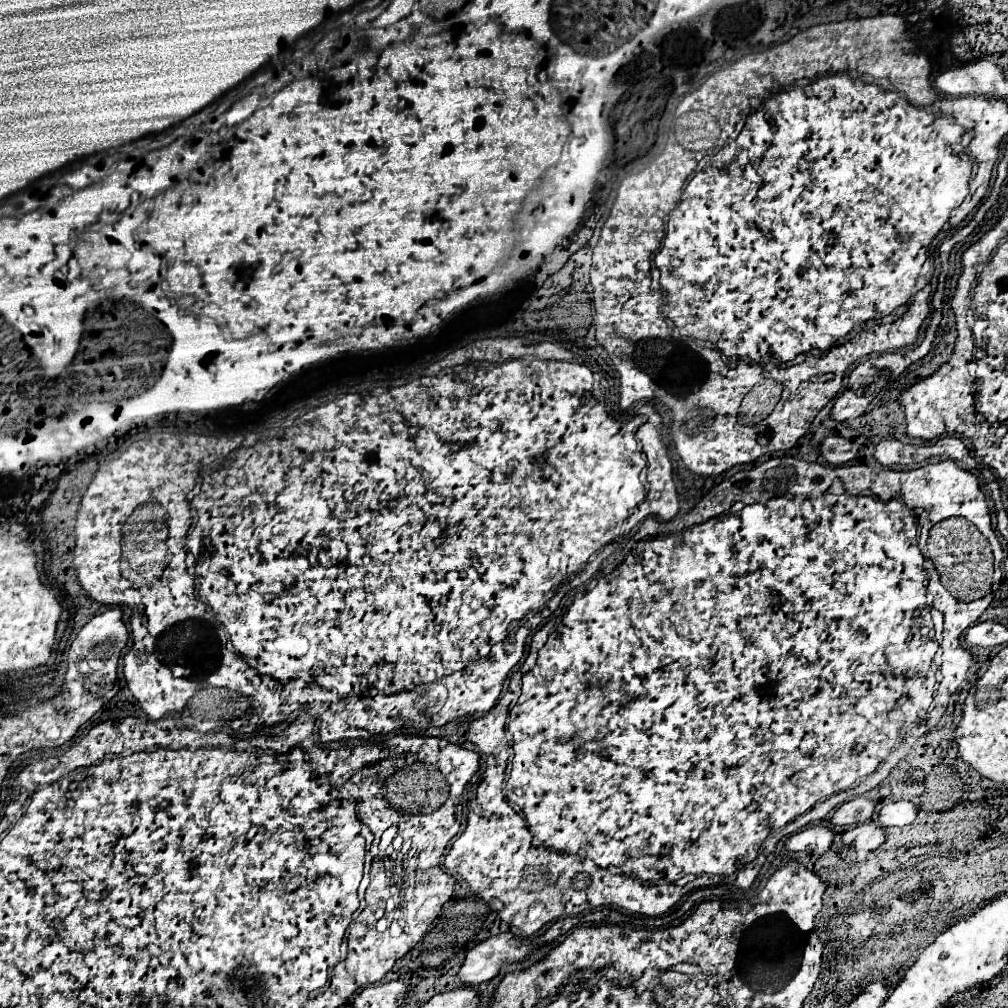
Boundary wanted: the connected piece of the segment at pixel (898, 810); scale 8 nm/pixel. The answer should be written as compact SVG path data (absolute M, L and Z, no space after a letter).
M897 801L897 803L889 803L879 811L879 823L883 827L889 825L911 825L917 817L917 807L911 801Z

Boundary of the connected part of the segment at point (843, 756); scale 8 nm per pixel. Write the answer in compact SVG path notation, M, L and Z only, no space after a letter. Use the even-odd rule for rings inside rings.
M785 455L785 457L773 457L773 459L769 459L769 461L765 461L765 463L763 463L763 465L759 465L759 467L755 467L755 469L749 469L749 471L739 471L739 473L735 473L735 475L733 475L733 477L731 477L731 479L725 479L725 481L723 481L723 483L719 483L719 485L715 485L715 487L713 487L713 489L711 489L711 491L709 491L709 493L707 493L707 495L705 495L705 497L703 497L703 499L701 499L701 503L697 503L697 507L693 507L693 509L691 509L691 511L689 511L689 513L687 513L687 515L683 515L683 517L675 517L675 519L671 519L671 521L657 521L657 519L655 519L655 517L647 517L647 519L645 519L645 521L643 521L643 523L641 523L641 527L639 527L639 531L637 531L637 533L635 533L635 539L641 539L641 541L637 541L637 543L636 543L636 542L635 542L635 541L634 541L634 540L633 540L633 539L631 539L631 540L630 540L630 541L629 541L629 542L628 542L628 543L627 543L627 544L626 544L626 546L627 546L627 548L625 548L625 551L626 551L626 552L628 552L628 551L629 551L629 552L630 552L630 551L631 551L631 553L629 553L629 555L627 555L627 559L625 559L625 561L623 561L623 563L621 563L621 565L619 565L619 567L617 567L617 569L613 569L613 571L611 571L611 573L609 573L609 575L605 575L605 577L603 577L603 579L599 579L599 581L597 581L597 585L595 585L595 587L593 587L593 589L591 589L591 591L587 591L587 593L585 593L585 595L583 595L583 597L579 597L579 599L575 599L575 601L573 601L573 603L571 603L571 607L569 607L569 611L567 611L567 613L565 613L565 617L563 617L563 619L561 619L561 623L559 623L559 625L557 625L557 629L555 629L555 631L553 631L553 633L551 633L551 635L549 635L549 639L547 639L547 643L545 643L545 645L543 645L543 647L541 647L541 649L539 649L539 657L537 657L537 654L536 654L536 653L538 653L538 651L537 651L537 650L536 650L536 649L531 649L531 650L532 650L532 651L531 651L531 652L530 652L530 653L535 653L535 654L529 654L529 655L528 655L528 656L527 656L527 658L526 658L526 661L525 661L525 663L524 663L524 664L523 664L523 666L522 666L522 667L521 667L521 668L520 668L520 671L517 671L517 673L513 673L513 677L511 677L511 685L509 685L509 691L507 691L507 695L503 695L503 697L501 697L501 699L499 699L499 703L497 703L497 705L503 705L503 707L513 707L513 705L515 705L515 701L517 701L517 697L519 697L519 691L521 691L521 697L519 697L519 701L517 701L517 705L515 705L515 707L513 707L513 709L511 709L511 713L509 713L509 731L511 731L511 735L513 735L513 741L515 741L515 745L513 745L513 741L511 741L511 747L509 747L509 758L510 758L510 756L511 756L511 755L512 755L512 753L513 753L513 749L515 749L515 757L513 757L513 767L511 767L511 773L509 773L509 779L507 779L507 797L509 797L509 801L513 801L513 803L517 803L517 805L519 805L519 807L515 807L515 805L511 805L511 806L510 806L510 805L509 805L509 802L508 802L508 800L507 800L507 798L506 798L506 797L505 797L505 795L504 795L504 791L503 791L503 789L504 789L504 785L505 785L505 779L506 779L506 774L505 774L505 770L506 770L506 766L507 766L507 763L508 763L508 760L509 760L509 759L495 759L495 762L489 762L489 763L494 763L494 764L495 764L495 766L496 766L496 767L495 767L495 768L494 768L494 769L491 769L491 768L490 768L490 767L489 767L489 766L486 766L486 768L485 768L485 769L486 769L486 770L485 770L485 773L486 773L486 778L485 778L485 779L484 779L484 778L483 778L483 779L482 779L482 781L484 781L484 780L485 780L485 781L487 781L487 783L483 783L483 784L482 784L482 782L481 782L481 783L480 783L480 785L479 785L479 786L478 786L478 788L477 788L477 792L476 792L476 801L477 801L477 803L478 803L478 805L479 805L479 806L480 806L480 807L481 807L481 808L482 808L482 809L483 809L483 810L484 810L484 811L485 811L485 812L487 812L487 813L490 813L490 814L493 814L493 815L500 815L500 817L499 817L499 819L497 819L497 817L495 817L495 823L491 823L491 825L489 825L489 821L493 821L493 819L489 819L489 817L485 817L485 819L483 819L483 817L481 817L481 813L469 813L469 823L467 823L467 827L465 827L465 831L463 831L463 833L461 833L461 835L459 835L459 837L457 837L457 839L455 839L455 843L453 843L453 845L451 845L451 849L449 849L449 853L447 853L447 857L445 857L445 869L447 869L447 871L449 871L449 873L451 873L451 875L453 875L453 873L455 873L455 875L459 875L459 877L461 877L461 879L465 879L465 881L467 881L467 885L469 885L469 887L471 887L471 891L473 891L473 893L475 893L475 895L479 895L479 897L480 897L480 898L482 898L482 899L483 899L483 900L485 900L485 902L486 902L486 903L487 903L487 904L488 904L488 906L489 906L489 907L490 907L490 905L491 905L491 907L490 907L490 910L491 910L491 911L493 911L493 908L497 908L497 912L496 912L496 913L497 913L497 915L499 915L499 917L501 917L501 919L503 919L503 921L505 921L505 923L509 923L509 925L515 925L515 927L519 927L519 929L521 929L521 931L522 931L522 932L523 932L523 933L524 933L524 934L525 934L525 935L526 935L526 936L532 936L532 935L533 935L533 934L534 934L534 933L537 933L537 931L539 931L539 929L541 929L541 927L543 927L543 925L547 925L547 923L551 923L551 921L555 921L555 919L561 919L561 917L569 917L569 915L577 915L577 913L583 913L583 911L593 911L593 909L597 909L597 907L601 907L601 905L615 905L615 907L619 907L619 909L627 909L627 911L631 911L631 913L641 913L641 915L647 915L647 917L657 917L657 915L663 915L663 913L665 913L665 911L667 911L667 909L671 909L671 907L673 907L673 905L675 905L675 903L677 903L677 901L679 901L679 899L681 899L681 897L683 897L683 895L685 895L685 893L689 893L689 891L693 891L693 890L694 890L694 889L695 889L695 890L696 890L696 889L699 889L699 888L703 888L703 887L706 887L706 886L713 886L713 885L714 885L714 886L716 886L716 885L719 885L719 884L721 884L721 877L722 877L722 876L730 876L730 875L733 875L733 873L737 873L737 871L739 871L739 872L738 872L738 873L737 873L737 874L736 874L736 877L735 877L735 879L734 879L734 880L732 880L732 881L730 881L730 883L731 883L731 884L732 884L732 885L734 885L734 886L736 886L736 887L738 887L738 888L740 888L740 889L743 889L743 890L746 890L746 889L749 889L749 888L750 888L750 887L751 887L751 886L752 886L752 884L753 884L753 883L754 883L754 881L755 881L755 879L756 879L756 877L757 877L757 876L758 876L758 875L759 875L759 870L760 870L760 869L759 869L759 867L758 867L758 868L756 868L756 867L751 867L751 866L746 866L746 867L745 867L745 865L747 865L747 863L751 863L751 861L753 861L753 859L755 859L755 857L757 857L757 851L759 851L759 845L761 845L761 843L763 843L763 844L762 844L762 846L761 846L761 848L760 848L760 849L762 849L762 851L763 851L763 852L760 852L760 853L759 853L759 855L758 855L758 856L763 856L763 860L764 860L764 861L765 861L765 860L766 860L766 859L767 859L767 856L768 856L768 855L769 855L769 854L770 854L770 853L772 853L772 852L773 852L773 851L774 851L774 850L775 850L775 848L776 848L776 845L777 845L777 843L778 843L778 842L779 842L779 841L780 841L780 840L781 840L781 839L782 839L782 837L783 837L783 836L785 836L785 835L789 835L789 833L793 833L793 831L799 831L799 829L801 829L801 827L805 827L805 825L809 825L809 823L811 823L811 821L817 821L817 819L823 819L823 817L825 817L825 815L827 815L827 813L829 813L829 811L831 811L831 809L833 809L833 807L835 807L835 805L839 805L839 803L843 803L843 801L845 801L845 795L835 795L835 797L831 797L831 795L833 795L833 793L837 793L837 791L843 791L843 789L849 789L849 787L851 787L851 785L853 785L853 783L855 783L855 781L857 781L857 779L861 779L861 777L867 777L867 775L871 775L871 773L873 773L873 771L875 771L875 767L877 767L877 765L879 765L879 763L881 763L881 761L883 761L883 759L885 759L885 757L887 757L887 755L889 755L889 756L888 756L888 757L887 757L887 758L886 758L886 759L885 759L885 761L887 761L887 759L895 759L895 761L897 761L897 759L899 759L899 761L900 761L900 760L901 760L901 759L903 759L903 757L905 757L905 756L907 756L907 755L908 755L908 754L909 754L909 753L910 753L910 751L911 751L911 749L912 749L912 748L913 748L913 745L914 745L914 744L915 744L915 743L916 743L916 741L917 741L917 739L919 739L919 737L922 737L922 736L923 736L923 735L925 735L925 733L927 733L927 732L928 732L928 731L930 731L930 730L931 730L931 729L929 729L929 727L927 727L927 725L925 725L925 723L927 723L927 721L925 721L925 720L923 720L923 719L927 719L927 711L929 711L929 707L931 707L931 703L933 703L933 695L935 695L935 671L937 671L937 667L939 667L939 665L937 665L937 664L936 664L936 663L935 663L935 653L937 653L937 649L939 649L939 643L937 643L937 641L935 641L935 629L934 629L934 623L933 623L933 620L932 620L932 612L935 612L935 611L939 611L939 612L941 612L941 613L942 613L942 614L943 614L943 617L944 617L944 620L945 620L945 624L944 624L944 626L945 626L945 632L944 632L944 639L943 639L943 641L942 641L942 643L941 643L941 647L942 647L942 648L943 648L943 649L949 649L949 650L947 650L947 651L951 651L951 649L952 649L952 653L943 653L943 654L942 654L942 657L941 657L941 658L942 658L942 664L941 664L941 675L945 675L945 679L953 679L953 681L955 681L955 677L959 677L959 679L963 679L963 681L959 681L959 687L961 687L961 683L963 683L963 682L964 682L964 681L965 681L965 680L966 680L966 676L967 676L967 673L965 673L965 671L967 671L967 669L969 669L969 668L970 668L970 667L971 667L971 666L972 666L972 655L971 655L971 657L969 657L969 655L965 655L965 650L964 650L964 649L963 649L963 648L962 648L962 646L961 646L961 645L960 645L960 641L959 641L959 637L960 637L960 635L962 635L962 632L963 632L963 631L965 631L965 629L966 629L966 628L968 628L968 627L970 627L970 625L971 625L971 624L972 624L972 623L973 623L973 622L976 622L976 621L977 621L977 619L978 619L978 618L979 618L979 617L980 617L980 616L981 616L981 613L983 613L983 612L984 612L984 611L985 611L985 609L987 609L987 608L988 608L988 607L989 607L989 605L990 605L990 604L991 604L991 601L992 601L992 600L993 600L993 596L992 596L992 593L993 593L993 591L992 591L992 592L991 592L991 593L989 593L989 594L987 594L987 595L986 595L986 596L985 596L985 597L984 597L984 598L981 598L981 599L978 599L978 600L975 600L975 601L973 601L973 602L969 602L969 603L965 603L965 602L961 602L961 601L959 601L959 600L957 600L957 599L955 599L955 598L954 598L954 597L953 597L953 596L952 596L952 595L951 595L951 594L950 594L950 593L949 593L949 592L948 592L948 591L947 591L947 590L946 590L946 589L945 589L945 588L944 588L944 587L943 587L943 586L942 586L942 585L943 585L943 583L940 583L940 581L945 581L945 583L947 583L947 581L949 581L949 583L951 583L951 577L953 577L953 567L955 567L955 565L953 565L953 563L957 563L957 561L963 561L963 559L967 559L967 557L973 557L973 555L965 555L965 553L959 553L959 551L989 551L989 553L993 553L993 557L995 557L995 559L997 559L997 561L1001 561L1001 562L1002 562L1002 561L1003 561L1003 558L1004 558L1004 554L1003 554L1003 548L1002 548L1002 546L1001 546L1001 544L1000 544L1000 542L999 542L999 540L998 540L998 538L997 538L997 535L996 535L996 533L995 533L995 532L994 532L994 531L993 531L993 529L992 529L992 526L991 526L991 515L989 515L989 507L987 507L987 503L985 503L985 495L983 495L983 491L981 491L981 487L979 487L979 481L977 481L977 477L973 477L973 475L971 475L971 473L969 473L969 471L963 471L963 469L959 469L959 467L957 467L957 465L955 465L955 463L951 463L951 461L949 461L949 459L945 459L945 461L939 461L939 463L923 463L923 465L919 465L919 467L917 467L917 469L905 469L905 471L897 471L897 469L883 469L883 467L881 467L881 469L877 469L877 467L869 467L869 465L863 465L863 463L857 463L857 465L841 465L841 467L831 467L831 465L819 465L819 463L809 463L809 461L801 461L801 459L793 459L793 457L789 457L789 455ZM837 477L839 477L839 479L841 479L841 481L843 481L843 487L845 487L845 491L847 491L847 493L843 493L843 495L831 495L831 493L825 493L825 491L827 491L827 489L829 489L829 487L831 487L831 483L833 483L833 481L835 481L835 479L837 479ZM785 491L787 491L787 493L791 493L791 495L803 495L803 497L817 497L817 495L821 495L821 497L817 497L817 499L787 499L787 497L781 497L781 495L783 495L783 493L785 493ZM861 491L871 491L871 493L875 493L875 495L877 495L877 497L879 497L879 499L881 499L881 501L877 501L877 497L867 497L867 495L857 495L857 493L861 493ZM895 497L901 497L901 499L903 499L903 501L905 501L905 503L907 503L907 505L909 505L909 507L919 507L919 509L925 509L925 511L929 511L929 513L935 513L935 515L937 515L937 517L947 517L947 519L943 519L943 521L939 521L939 523L935 523L935 525L933 525L933 527L931 527L931 531L929 531L929 537L927 537L927 553L925 553L925 555L927 555L927 556L925 556L925 558L924 558L924 559L925 559L925 560L924 560L924 564L923 564L923 555L921 555L921 551L920 551L920 549L919 549L919 547L917 547L917 519L915 519L915 515L913 515L913 511L911 511L911 509L909 509L909 507L907 507L907 505L905 505L905 503L901 503L901 501L889 501L889 499L895 499ZM735 501L743 501L743 503L745 503L745 507L743 507L743 509L741 509L741 511L737 511L737 513L723 513L723 511L727 511L727 509L729 509L729 507L731 507L731 505L733 505L733 503L735 503ZM529 827L531 827L531 833L533 833L533 839L535 839L535 843L537 843L537 845L543 845L543 847L549 847L549 849L543 849L543 847L533 847L533 845L531 845L531 833L529 833ZM687 873L693 873L693 875L694 875L694 876L696 876L696 878L695 878L695 879L694 879L694 880L693 880L693 881L691 881L691 882L688 882L688 883L687 883L687 884L686 884L686 885L685 885L685 887L679 887L679 885L675 885L675 882L676 882L676 881L677 881L677 879L679 879L679 877L683 877L683 875L687 875ZM659 879L667 879L667 881L669 881L669 882L670 882L670 883L668 883L668 884L669 884L669 885L663 885L663 887L657 887L657 884L656 884L656 881L659 881Z

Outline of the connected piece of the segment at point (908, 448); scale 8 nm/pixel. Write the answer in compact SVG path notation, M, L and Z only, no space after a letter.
M883 439L877 443L873 457L885 467L891 467L897 463L901 463L901 465L921 463L921 461L931 459L931 443L929 443L929 447L927 445L915 447L909 443L901 443L897 439Z

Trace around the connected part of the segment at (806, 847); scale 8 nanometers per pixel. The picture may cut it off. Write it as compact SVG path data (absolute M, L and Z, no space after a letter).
M815 825L815 827L805 827L799 833L793 833L787 837L785 847L789 851L809 851L809 853L825 853L833 841L833 833L827 827Z

